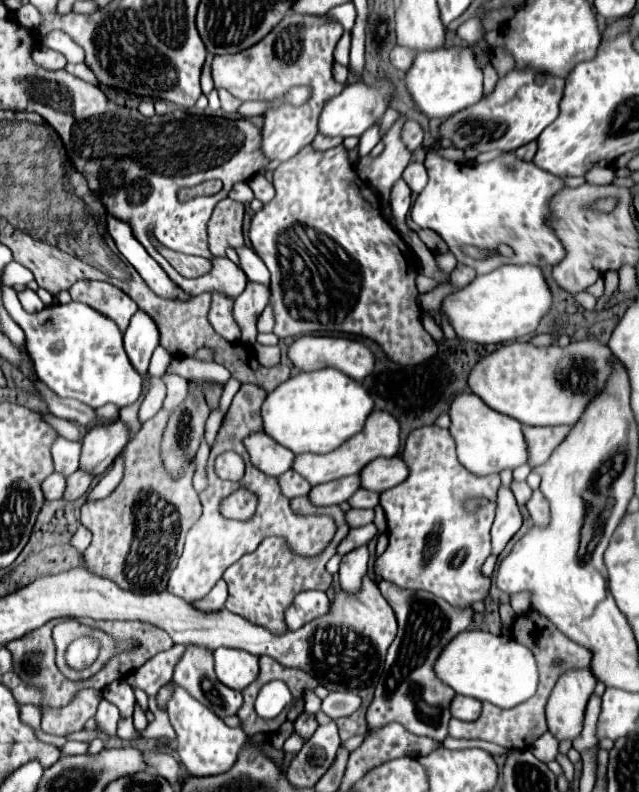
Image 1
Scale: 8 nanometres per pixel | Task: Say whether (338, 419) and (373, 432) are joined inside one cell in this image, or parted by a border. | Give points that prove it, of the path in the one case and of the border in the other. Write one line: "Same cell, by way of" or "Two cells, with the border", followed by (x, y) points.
Two cells, with the border (296, 455), (306, 453), (328, 454), (336, 450), (339, 446), (347, 443), (347, 440), (359, 435), (363, 431), (368, 417), (374, 411)

